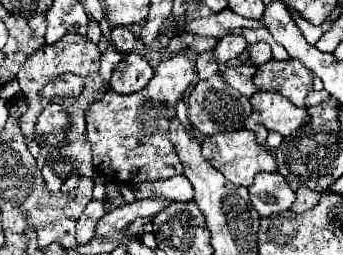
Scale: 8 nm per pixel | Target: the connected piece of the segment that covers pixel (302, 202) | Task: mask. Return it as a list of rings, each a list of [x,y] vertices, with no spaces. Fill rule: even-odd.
[[[301,186],[301,188],[297,190],[297,200],[295,200],[295,204],[291,206],[291,210],[293,210],[293,212],[307,212],[307,210],[311,210],[313,206],[319,204],[319,198],[321,198],[319,192]]]

